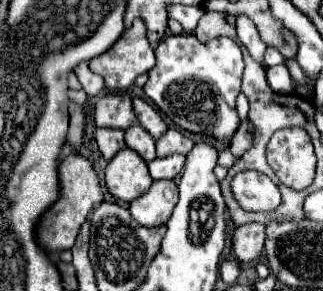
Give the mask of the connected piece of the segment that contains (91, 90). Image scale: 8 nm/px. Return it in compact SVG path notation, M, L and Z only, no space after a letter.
M80 63L80 65L74 69L74 73L76 73L78 81L82 83L82 87L84 87L84 91L86 91L88 97L96 97L96 95L100 95L100 93L104 91L104 79L102 79L100 75L92 73L92 71L88 69L88 63Z

